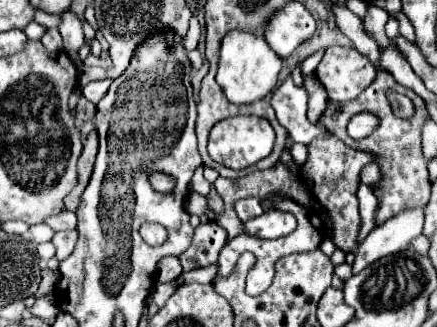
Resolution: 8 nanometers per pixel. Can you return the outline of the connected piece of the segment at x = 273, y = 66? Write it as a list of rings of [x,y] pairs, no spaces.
[[[245,31],[227,33],[221,43],[221,59],[219,59],[217,83],[221,85],[225,97],[235,105],[249,105],[267,97],[277,85],[277,77],[283,61],[277,53],[265,43],[261,35],[251,35]]]

